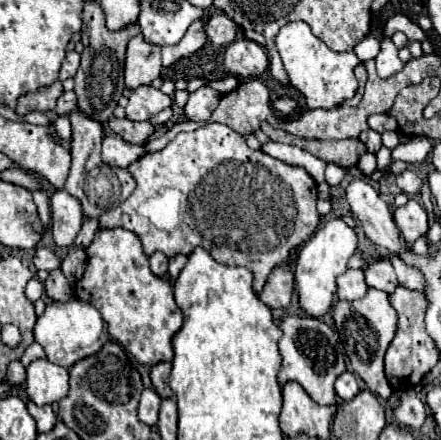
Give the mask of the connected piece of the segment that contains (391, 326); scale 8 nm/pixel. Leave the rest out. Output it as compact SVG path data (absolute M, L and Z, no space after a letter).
M369 289L363 299L337 301L333 305L333 319L337 325L339 337L345 345L351 369L365 381L369 391L377 393L381 399L389 399L393 389L387 383L385 373L383 373L383 357L385 357L389 343L395 337L397 319L399 319L393 305L389 303L389 293L379 291L379 289Z

